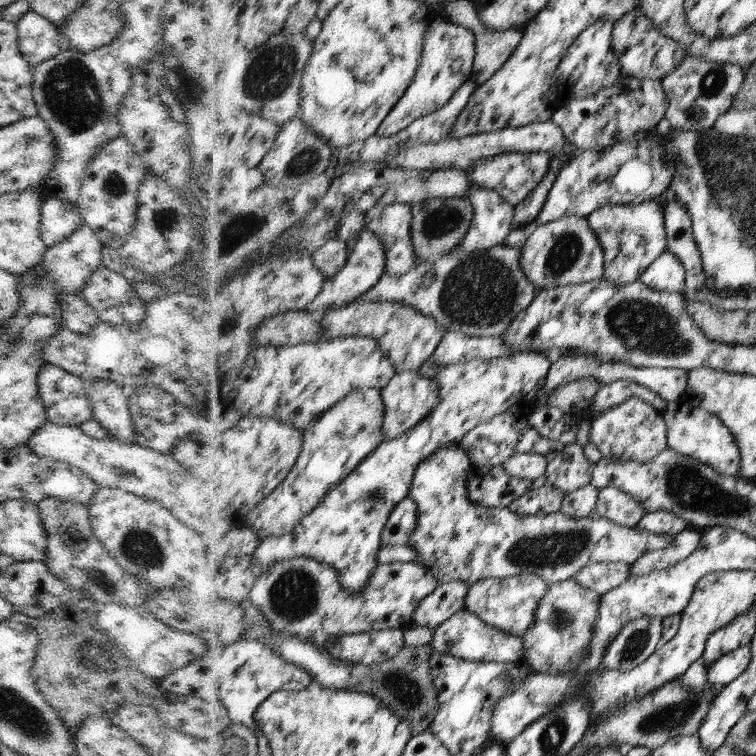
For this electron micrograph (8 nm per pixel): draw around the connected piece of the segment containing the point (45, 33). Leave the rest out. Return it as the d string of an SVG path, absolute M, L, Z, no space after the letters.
M34 11L26 12L18 21L18 50L34 68L54 58L60 50L60 30L47 18Z

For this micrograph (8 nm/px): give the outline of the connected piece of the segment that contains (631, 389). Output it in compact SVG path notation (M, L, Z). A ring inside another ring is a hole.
M616 380L616 382L606 383L598 388L586 418L590 420L596 414L610 410L610 408L614 408L632 397L644 400L646 404L650 404L654 410L661 413L667 408L667 400L642 383L632 380Z

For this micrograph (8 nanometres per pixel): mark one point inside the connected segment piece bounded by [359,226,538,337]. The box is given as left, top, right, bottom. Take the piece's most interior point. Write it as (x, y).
(479, 293)

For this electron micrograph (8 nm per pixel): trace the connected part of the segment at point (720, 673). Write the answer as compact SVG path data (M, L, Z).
M751 645L741 646L730 654L724 654L714 666L707 666L708 682L717 690L722 690L734 682L751 665Z

